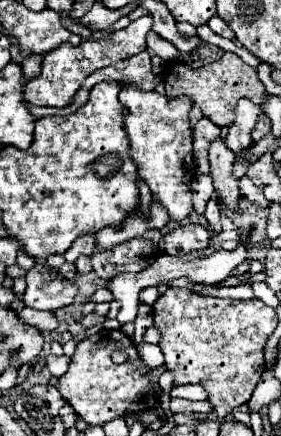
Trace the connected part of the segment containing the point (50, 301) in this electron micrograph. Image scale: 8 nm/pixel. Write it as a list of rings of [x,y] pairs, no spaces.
[[[36,260],[36,268],[26,274],[26,282],[24,304],[36,310],[56,312],[74,304],[78,294],[78,286],[54,272],[44,260]]]

